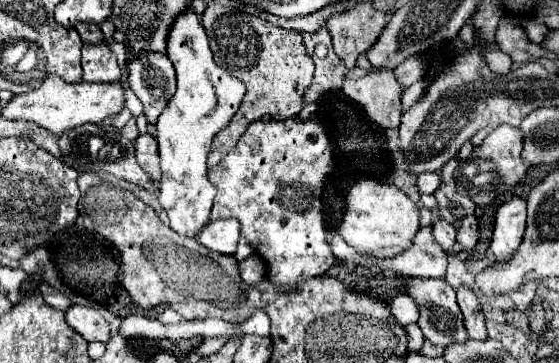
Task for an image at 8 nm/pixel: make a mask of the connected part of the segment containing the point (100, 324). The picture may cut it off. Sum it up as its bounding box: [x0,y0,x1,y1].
[67,306,111,344]

